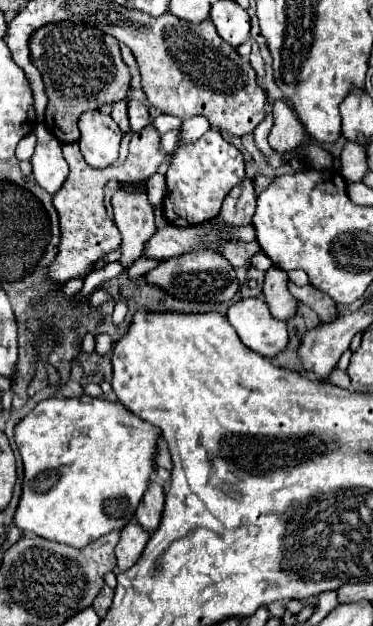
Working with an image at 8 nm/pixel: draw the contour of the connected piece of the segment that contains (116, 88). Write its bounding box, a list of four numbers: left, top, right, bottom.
[29,21,131,143]

